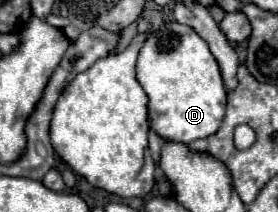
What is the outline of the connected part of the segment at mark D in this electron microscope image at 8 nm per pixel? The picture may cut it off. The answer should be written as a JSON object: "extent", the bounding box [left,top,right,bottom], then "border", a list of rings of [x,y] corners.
{"extent":[136,21,226,143],"border":[[[176,21],[154,31],[142,45],[136,61],[136,79],[148,95],[150,127],[162,141],[190,143],[210,137],[226,113],[226,87],[206,41],[188,25]]]}

